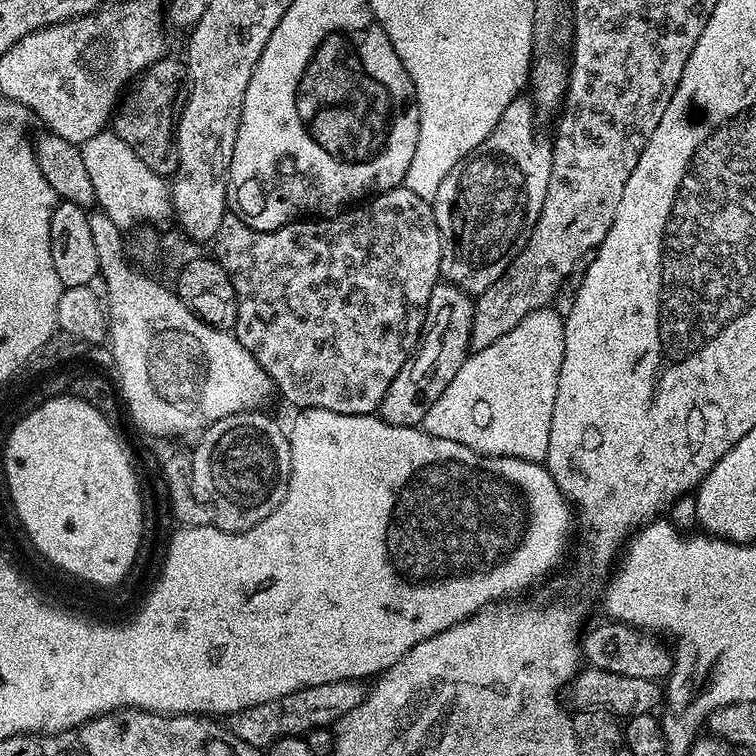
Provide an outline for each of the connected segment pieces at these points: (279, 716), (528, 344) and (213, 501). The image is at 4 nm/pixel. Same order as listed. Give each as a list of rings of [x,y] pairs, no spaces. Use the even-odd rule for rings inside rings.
[[[343,680],[303,688],[239,713],[234,720],[234,731],[246,743],[259,748],[267,748],[280,737],[307,735],[311,729],[335,725],[350,710],[358,707],[366,695],[362,687],[359,681]]]
[[[549,306],[526,314],[510,334],[502,334],[502,338],[486,346],[486,350],[475,350],[468,355],[466,362],[462,362],[462,370],[458,370],[450,386],[442,390],[442,398],[430,406],[422,425],[424,431],[438,438],[450,438],[450,442],[458,442],[483,456],[547,461],[550,418],[564,357],[564,316],[554,309]]]
[[[245,410],[243,412],[236,412],[233,416],[222,418],[218,422],[214,422],[205,428],[203,432],[199,433],[196,444],[196,449],[191,449],[190,455],[192,457],[192,489],[196,492],[196,497],[199,500],[207,502],[216,512],[215,525],[217,528],[226,530],[227,532],[245,532],[250,530],[258,522],[262,522],[270,514],[274,514],[274,510],[278,510],[278,506],[286,498],[286,490],[290,482],[290,474],[292,473],[292,455],[290,454],[290,442],[288,441],[288,432],[285,429],[280,429],[280,424],[276,420],[271,420],[270,417],[264,413],[264,410]]]

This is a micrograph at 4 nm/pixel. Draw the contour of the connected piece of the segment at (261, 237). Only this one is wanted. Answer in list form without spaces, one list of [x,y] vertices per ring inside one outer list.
[[[401,186],[373,195],[367,202],[349,207],[339,214],[332,214],[327,218],[293,220],[291,224],[283,224],[273,232],[259,232],[248,228],[246,222],[242,222],[242,218],[238,218],[235,214],[226,214],[222,218],[222,226],[218,226],[214,247],[216,247],[215,259],[219,260],[226,274],[230,274],[230,282],[234,282],[238,298],[238,318],[234,329],[236,340],[258,362],[258,366],[266,370],[275,391],[281,392],[290,403],[297,404],[295,407],[300,410],[321,408],[347,416],[373,415],[379,409],[386,390],[390,390],[390,382],[394,382],[398,370],[402,370],[402,366],[416,351],[426,327],[430,294],[441,279],[440,231],[432,213],[431,203],[418,198],[413,189]]]

